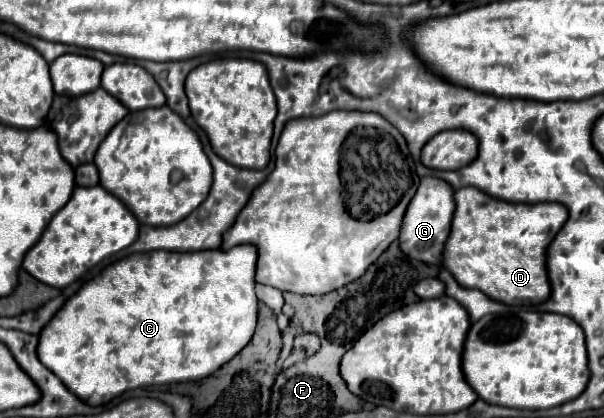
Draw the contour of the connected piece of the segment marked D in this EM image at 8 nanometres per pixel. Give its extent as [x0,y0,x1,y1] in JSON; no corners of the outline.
[444,188,568,306]

